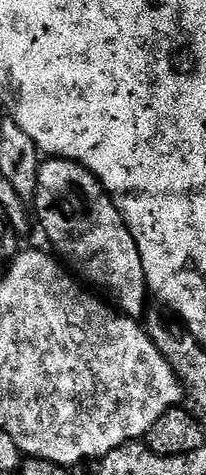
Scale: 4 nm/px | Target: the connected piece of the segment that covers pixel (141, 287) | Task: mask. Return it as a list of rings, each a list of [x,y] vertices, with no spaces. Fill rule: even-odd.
[[[43,160],[38,167],[38,182],[32,204],[38,212],[38,221],[50,240],[49,248],[87,286],[95,285],[90,287],[113,302],[125,316],[138,319],[147,312],[146,276],[130,229],[122,218],[121,211],[114,205],[114,200],[84,166],[76,161]]]

